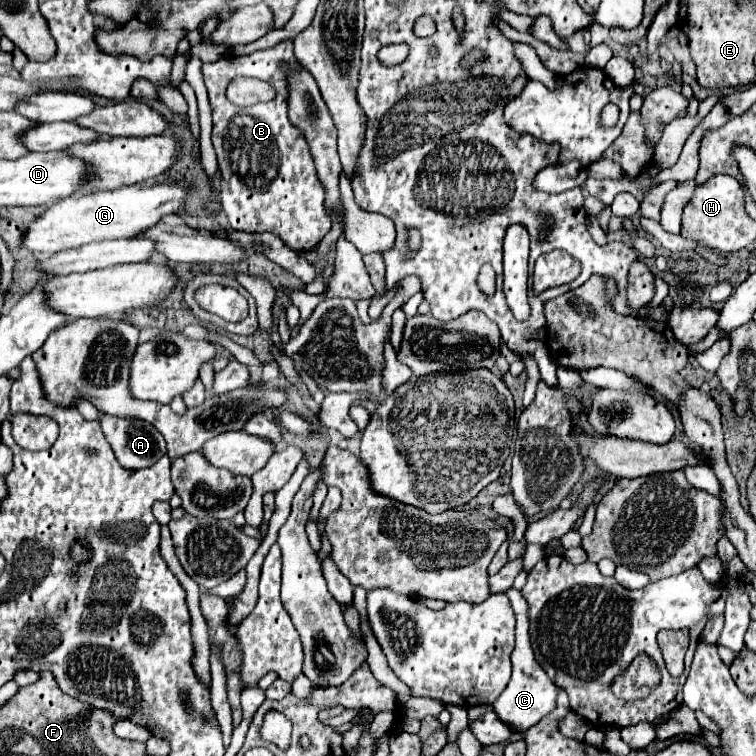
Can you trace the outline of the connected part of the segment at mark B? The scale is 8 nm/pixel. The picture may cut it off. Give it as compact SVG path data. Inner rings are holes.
M291 40L247 56L227 56L203 64L203 78L213 108L213 146L223 178L221 204L233 230L273 232L291 250L307 252L331 230L331 220L323 210L323 188L315 174L307 142L287 118L287 82L277 62L297 64ZM235 76L265 80L277 94L271 102L239 108L225 96L229 80Z

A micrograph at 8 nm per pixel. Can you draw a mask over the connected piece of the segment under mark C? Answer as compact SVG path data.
M507 590L507 598L511 600L511 606L515 610L517 616L517 630L515 630L515 648L511 654L511 662L513 662L513 674L511 680L507 684L507 688L503 690L503 694L495 700L493 710L495 714L507 722L517 726L515 730L519 730L519 734L523 734L527 728L531 728L533 724L537 724L543 716L547 716L551 710L555 710L557 706L557 694L561 692L559 686L555 686L555 682L551 682L551 678L547 676L547 672L539 666L539 662L535 662L533 650L531 650L531 642L529 642L529 622L527 622L527 600L523 598L521 590Z

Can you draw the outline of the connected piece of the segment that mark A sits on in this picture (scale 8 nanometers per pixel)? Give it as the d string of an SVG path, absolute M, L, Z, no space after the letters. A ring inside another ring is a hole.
M101 412L99 424L119 464L129 470L153 466L167 452L163 434L149 422L139 418L115 418Z

